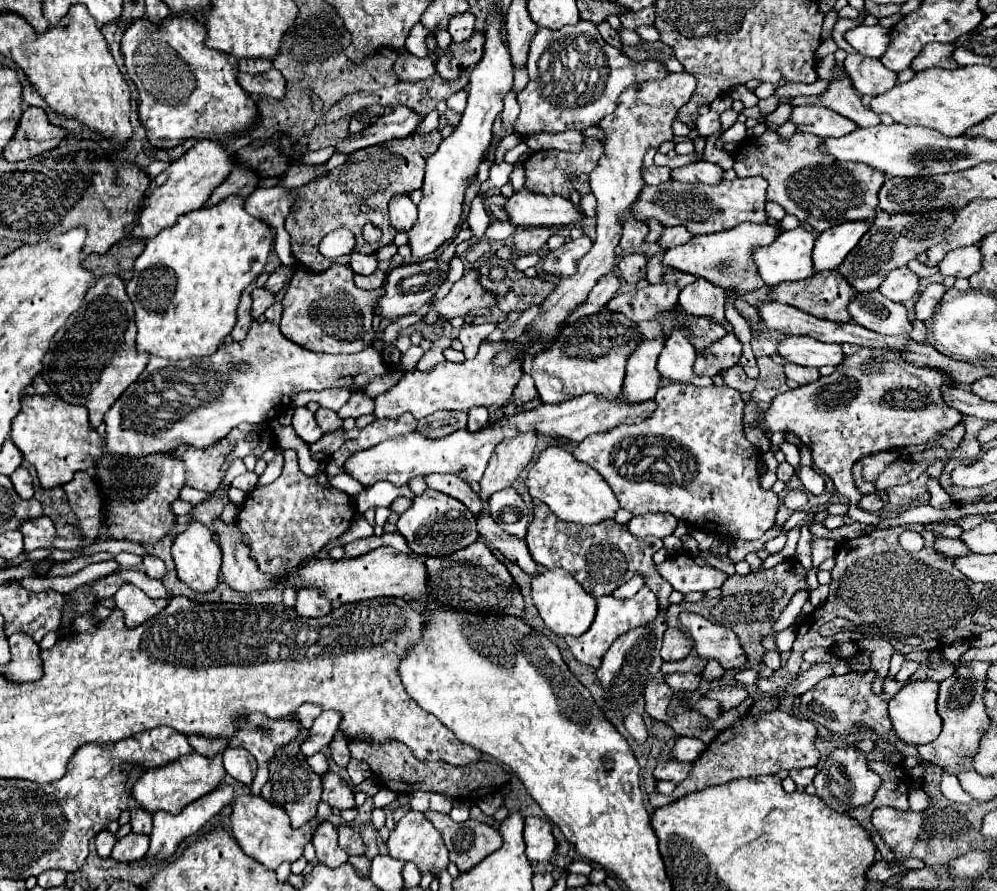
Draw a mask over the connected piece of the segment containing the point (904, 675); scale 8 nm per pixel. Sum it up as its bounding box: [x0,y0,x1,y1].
[895,661,919,683]

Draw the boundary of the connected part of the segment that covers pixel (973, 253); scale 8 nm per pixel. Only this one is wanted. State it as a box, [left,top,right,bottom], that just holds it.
[939,245,981,277]

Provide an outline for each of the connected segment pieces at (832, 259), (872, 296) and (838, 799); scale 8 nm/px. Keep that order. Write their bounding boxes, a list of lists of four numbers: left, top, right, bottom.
[[813,221,869,271],[847,291,911,335],[813,745,881,813]]

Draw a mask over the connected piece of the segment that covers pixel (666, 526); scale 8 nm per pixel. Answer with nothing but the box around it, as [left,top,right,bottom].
[627,513,677,539]

